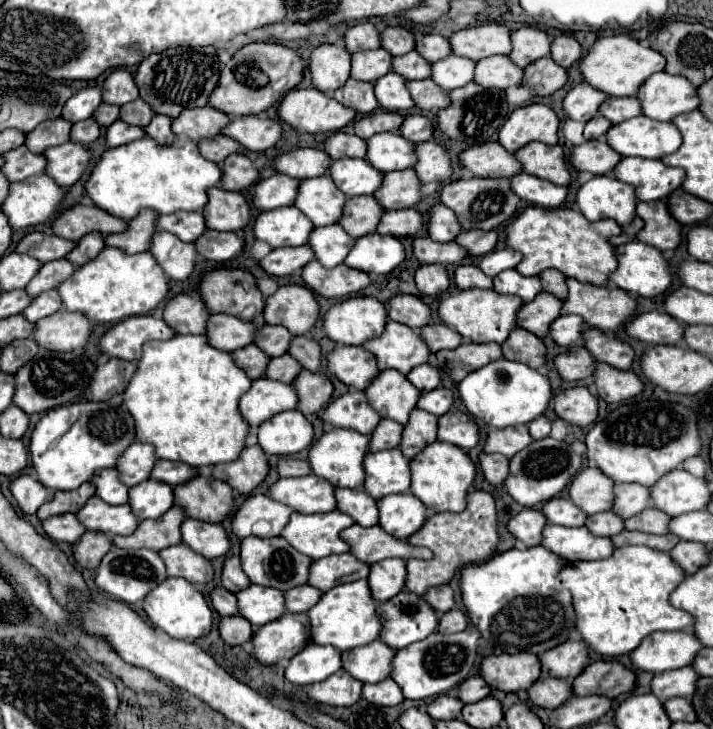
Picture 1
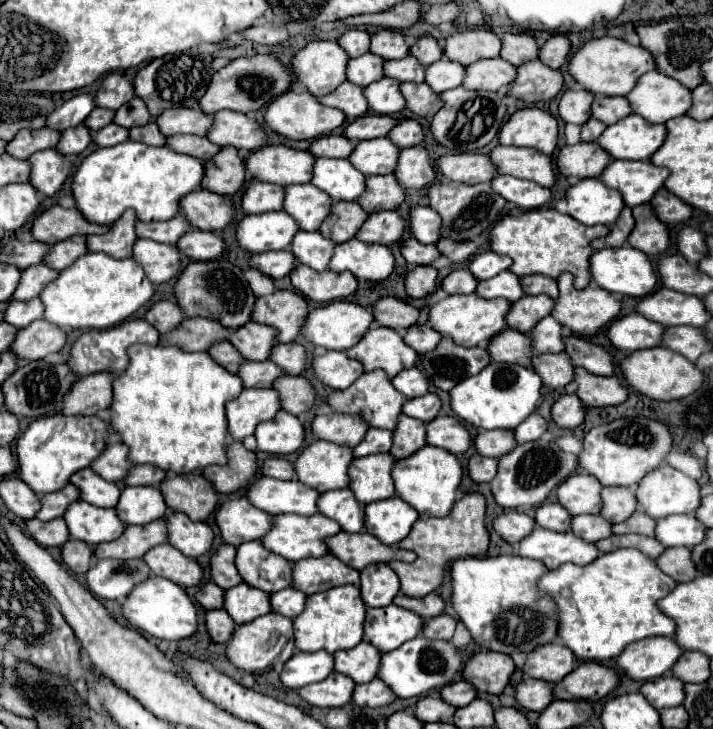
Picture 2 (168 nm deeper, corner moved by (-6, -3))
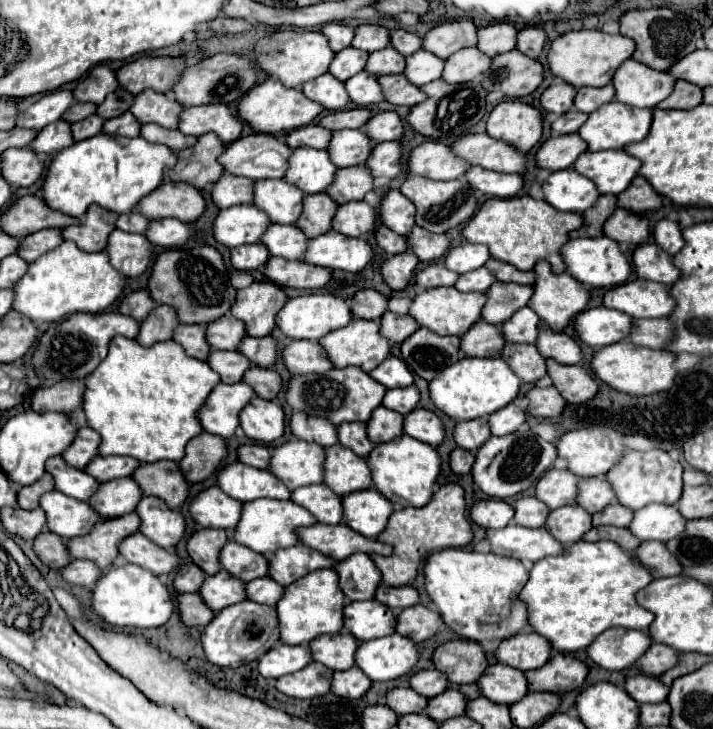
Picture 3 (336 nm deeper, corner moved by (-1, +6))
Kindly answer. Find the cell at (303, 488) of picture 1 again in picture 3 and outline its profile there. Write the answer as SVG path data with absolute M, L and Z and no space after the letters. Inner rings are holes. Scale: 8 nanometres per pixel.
M244 463L224 465L216 473L216 487L242 503L260 497L290 499L290 491L286 491L286 487L282 487L282 483L278 483L278 479L274 479L268 471L258 471Z

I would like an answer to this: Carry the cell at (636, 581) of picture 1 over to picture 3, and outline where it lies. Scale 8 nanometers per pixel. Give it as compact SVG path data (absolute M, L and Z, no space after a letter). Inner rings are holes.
M578 541L564 553L544 557L530 569L530 579L518 599L528 609L530 627L542 635L554 651L570 653L586 649L596 635L610 627L646 631L654 615L638 607L634 593L646 587L652 575L630 553L610 541Z

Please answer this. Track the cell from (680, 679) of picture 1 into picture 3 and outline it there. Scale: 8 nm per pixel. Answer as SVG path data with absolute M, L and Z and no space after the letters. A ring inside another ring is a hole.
M638 673L630 679L626 679L626 693L636 701L636 703L662 703L666 701L668 695L668 687L662 687L662 683L658 683L656 677L652 675L644 675Z

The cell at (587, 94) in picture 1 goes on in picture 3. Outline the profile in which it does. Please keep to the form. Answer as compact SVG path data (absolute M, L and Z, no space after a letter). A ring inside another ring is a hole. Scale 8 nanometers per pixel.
M560 81L556 85L550 85L542 97L540 97L540 105L542 109L550 111L550 113L556 113L556 115L562 115L564 111L572 109L572 101L574 101L574 87Z

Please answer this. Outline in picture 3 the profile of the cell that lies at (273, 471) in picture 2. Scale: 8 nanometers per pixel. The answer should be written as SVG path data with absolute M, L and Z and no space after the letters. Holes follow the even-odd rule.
M248 443L248 445L238 447L238 461L246 463L250 467L256 467L256 469L266 469L268 461L270 461L270 451L264 445Z

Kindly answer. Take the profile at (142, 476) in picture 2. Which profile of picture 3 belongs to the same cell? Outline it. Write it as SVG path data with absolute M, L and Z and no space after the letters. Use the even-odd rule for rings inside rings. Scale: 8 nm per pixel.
M96 457L84 467L84 471L88 475L92 475L96 481L104 483L110 479L132 475L132 471L138 465L140 463L136 459L130 459L130 457Z

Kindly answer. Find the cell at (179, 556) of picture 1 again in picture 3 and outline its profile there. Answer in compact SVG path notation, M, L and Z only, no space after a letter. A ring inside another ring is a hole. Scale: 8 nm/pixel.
M134 533L134 535L128 535L126 539L122 539L118 543L118 553L128 563L154 571L154 575L170 573L170 571L178 569L178 565L180 565L174 551L166 551L166 549L158 547L156 543L150 543L150 539L146 539L142 533Z

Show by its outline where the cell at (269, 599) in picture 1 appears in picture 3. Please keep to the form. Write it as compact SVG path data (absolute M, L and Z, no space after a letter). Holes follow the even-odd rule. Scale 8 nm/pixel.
M222 569L216 575L208 575L204 579L198 595L212 611L220 611L230 603L240 603L246 599L244 583L240 579L234 579L232 575L226 575L226 571Z

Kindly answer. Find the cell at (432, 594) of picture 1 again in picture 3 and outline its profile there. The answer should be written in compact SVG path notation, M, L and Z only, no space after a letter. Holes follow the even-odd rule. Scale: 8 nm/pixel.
M380 585L376 589L374 599L390 609L406 609L418 603L418 591L414 587L386 587Z

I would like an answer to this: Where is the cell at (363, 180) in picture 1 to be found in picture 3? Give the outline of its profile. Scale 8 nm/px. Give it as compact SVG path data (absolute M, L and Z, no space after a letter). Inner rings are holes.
M306 147L292 149L288 171L284 175L286 183L298 187L306 195L322 193L334 181L334 163L330 163L326 151L314 151Z

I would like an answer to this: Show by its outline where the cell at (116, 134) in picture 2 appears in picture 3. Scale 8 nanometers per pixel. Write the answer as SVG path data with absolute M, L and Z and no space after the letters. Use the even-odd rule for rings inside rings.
M90 115L78 123L72 123L72 137L74 137L74 141L94 137L102 131L102 125L104 125L104 119L98 119L98 115Z

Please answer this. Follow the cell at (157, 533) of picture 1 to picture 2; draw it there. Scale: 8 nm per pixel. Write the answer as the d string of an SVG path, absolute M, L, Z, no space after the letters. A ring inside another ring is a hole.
M163 518L145 526L127 526L119 540L95 546L95 558L131 560L145 556L151 548L167 542L167 522Z

